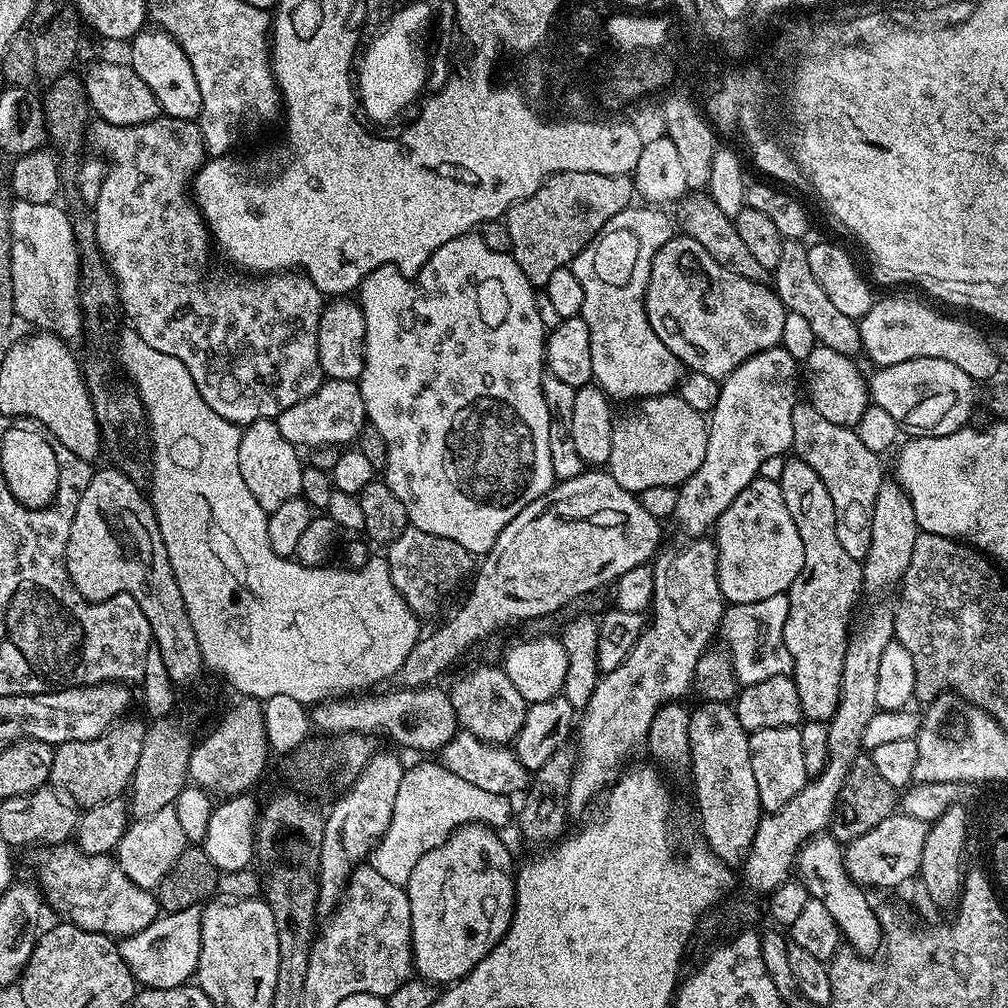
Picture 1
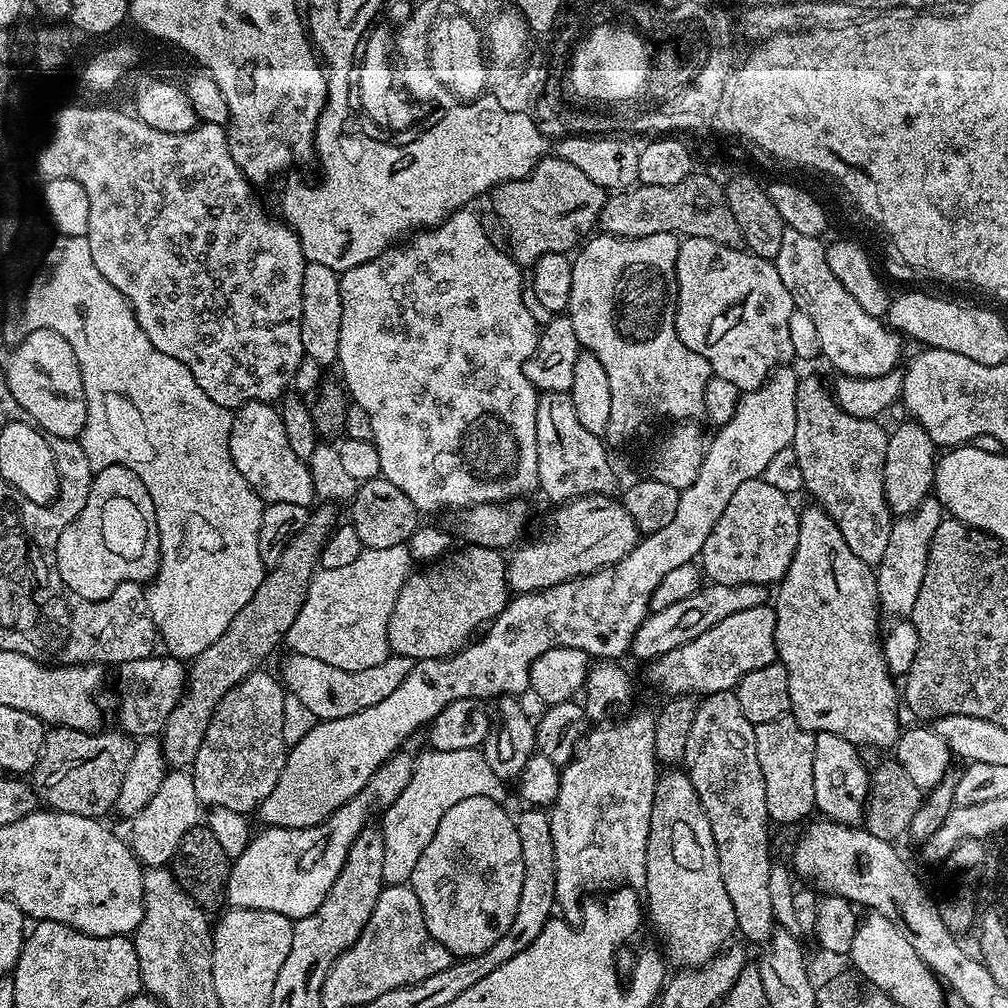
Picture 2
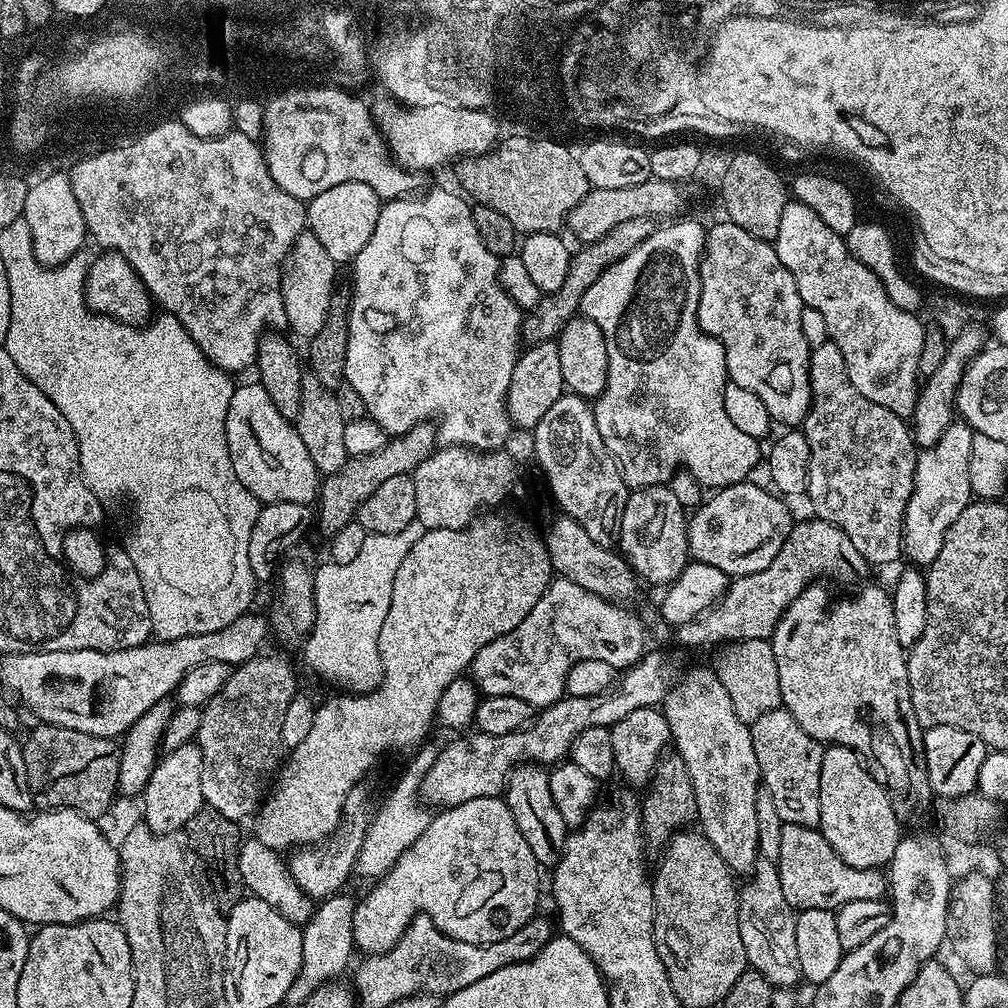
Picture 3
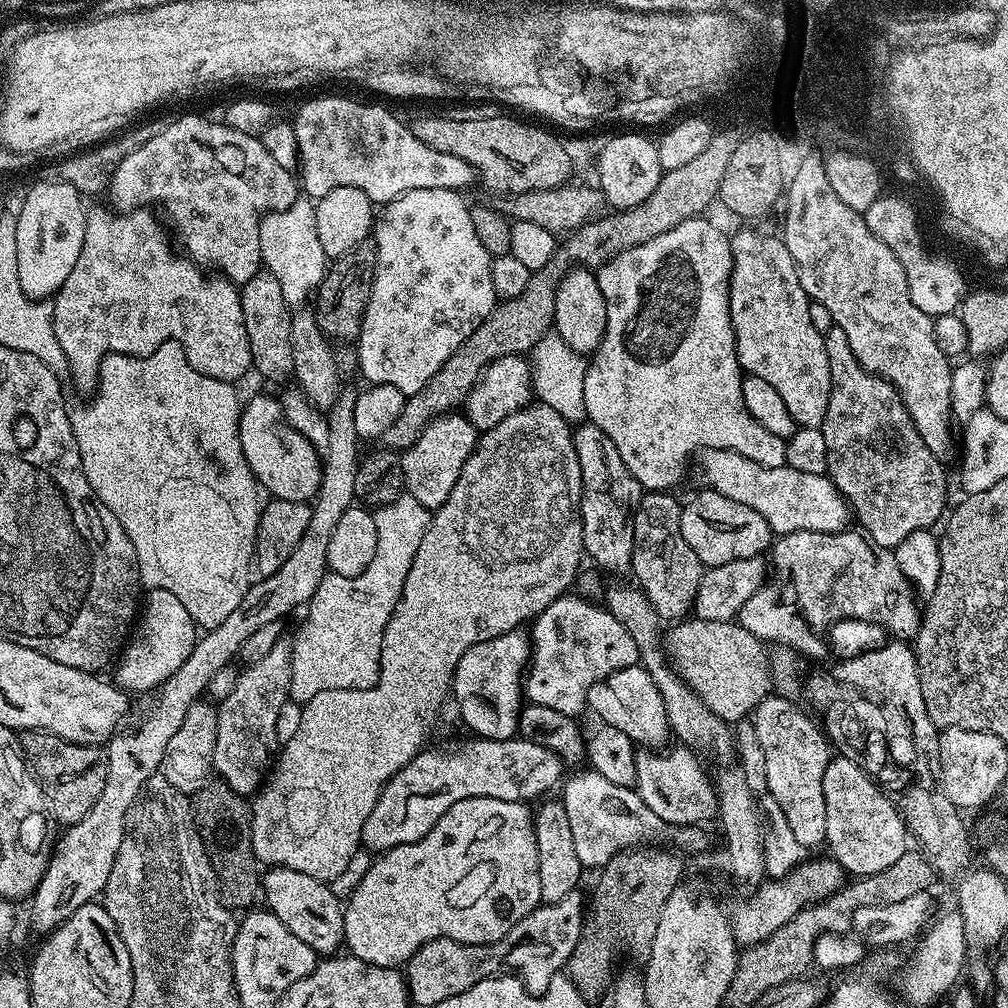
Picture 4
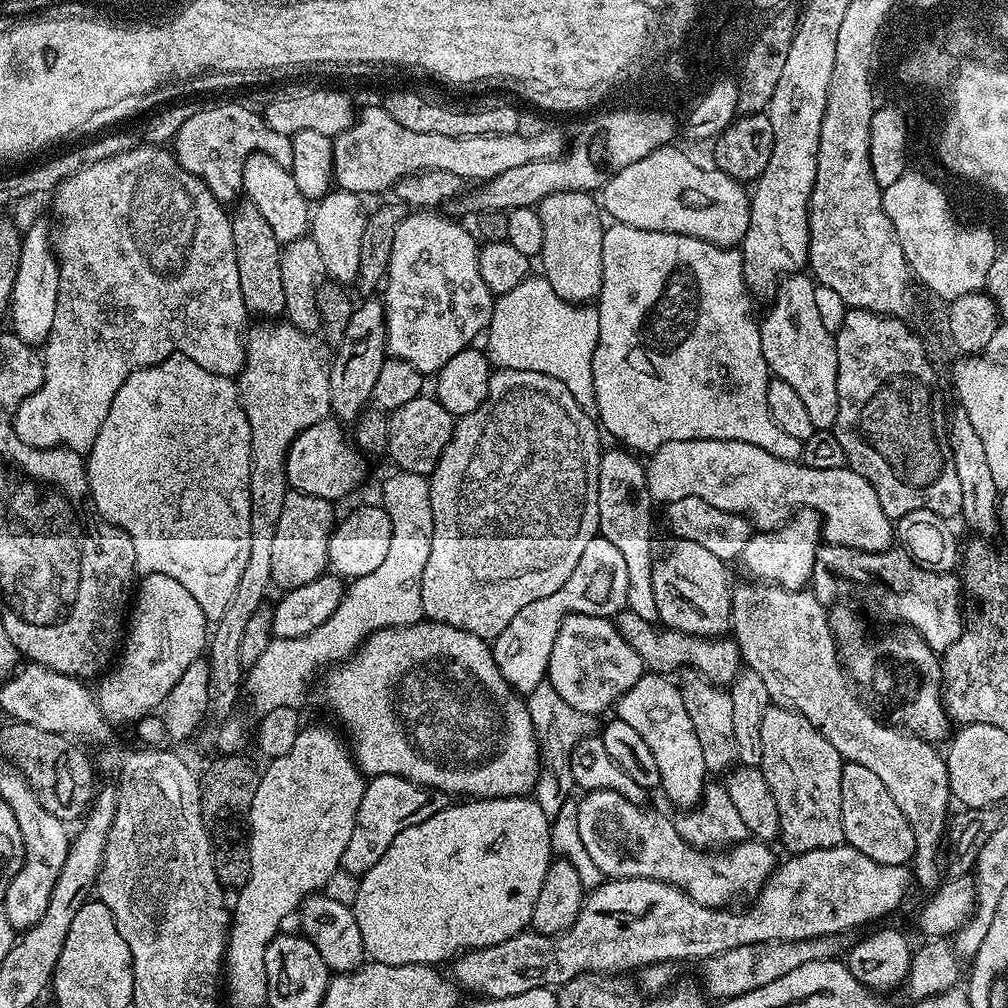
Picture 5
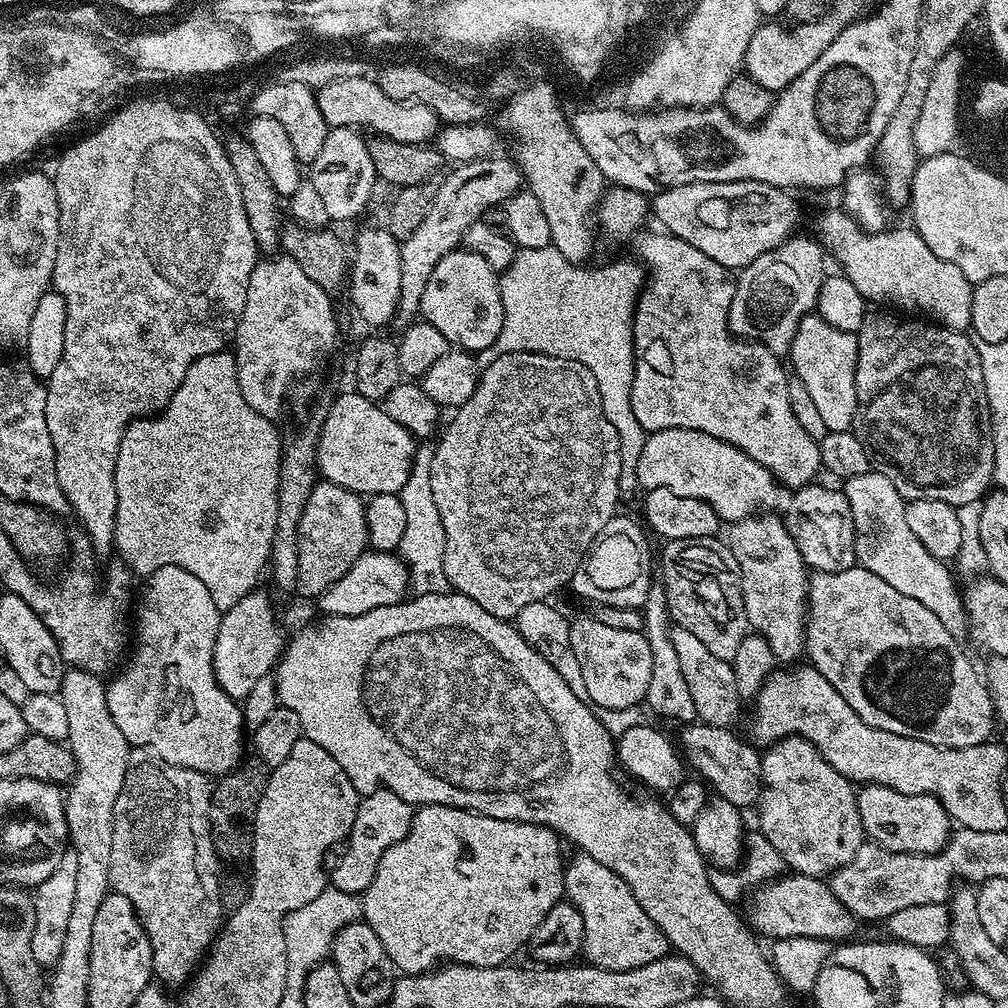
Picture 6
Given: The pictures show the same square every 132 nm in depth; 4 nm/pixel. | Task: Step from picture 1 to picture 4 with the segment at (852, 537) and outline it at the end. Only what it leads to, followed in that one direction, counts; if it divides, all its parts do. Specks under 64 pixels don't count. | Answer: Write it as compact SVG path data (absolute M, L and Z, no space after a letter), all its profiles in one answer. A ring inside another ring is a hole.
M833 326L824 333L824 345L832 379L830 402L826 406L826 418L822 425L828 451L826 475L841 496L848 501L851 515L855 519L857 516L864 523L863 531L872 543L878 548L894 550L900 545L902 538L906 538L906 534L914 534L919 528L931 529L936 526L932 524L941 523L949 507L948 482L944 478L944 468L935 456L937 453L928 448L926 442L917 434L910 414L896 393L896 387L889 380L865 372L854 358L844 331Z

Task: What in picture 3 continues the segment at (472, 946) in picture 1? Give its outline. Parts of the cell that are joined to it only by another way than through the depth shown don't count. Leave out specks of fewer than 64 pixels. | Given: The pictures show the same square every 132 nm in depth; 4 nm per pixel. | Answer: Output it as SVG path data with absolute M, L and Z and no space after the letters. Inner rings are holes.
M483 796L455 804L453 808L437 811L426 826L426 830L422 830L422 834L418 834L414 844L402 854L402 858L398 858L398 862L394 862L391 870L373 883L376 885L364 897L359 897L354 910L352 943L359 951L361 948L361 953L364 954L390 950L394 946L394 942L398 942L398 938L402 936L408 923L417 914L429 916L434 922L434 926L438 926L440 932L445 932L450 938L458 938L462 942L470 942L471 944L502 942L502 938L510 938L510 934L514 934L519 928L526 926L526 922L537 915L536 903L540 900L540 872L542 872L541 865L537 864L534 854L530 854L530 846L526 846L526 838L522 838L522 830L518 830L518 822L514 822L514 814L510 814L508 805L504 803L503 799Z

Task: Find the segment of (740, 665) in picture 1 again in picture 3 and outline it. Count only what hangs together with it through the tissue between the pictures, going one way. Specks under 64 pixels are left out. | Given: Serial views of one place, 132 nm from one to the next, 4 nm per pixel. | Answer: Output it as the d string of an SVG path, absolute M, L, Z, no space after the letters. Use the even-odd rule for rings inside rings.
M648 650L637 664L623 673L618 686L602 694L586 694L586 698L565 694L549 708L539 709L532 723L519 732L486 734L473 731L469 740L450 741L444 749L441 747L437 751L434 766L428 768L428 773L420 781L423 799L429 805L440 804L436 806L445 809L474 798L499 797L508 782L508 773L516 765L531 762L541 766L555 766L571 753L574 738L578 738L582 730L590 730L590 726L611 729L613 724L622 722L630 710L663 705L668 691L677 683L679 666L674 653Z

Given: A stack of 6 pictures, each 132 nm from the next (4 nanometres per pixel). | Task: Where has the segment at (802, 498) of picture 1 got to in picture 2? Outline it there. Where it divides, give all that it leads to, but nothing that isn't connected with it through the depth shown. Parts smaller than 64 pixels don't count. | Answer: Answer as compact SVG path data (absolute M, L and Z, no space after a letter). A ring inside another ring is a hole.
M822 506L811 507L799 509L798 546L786 574L775 589L774 638L778 663L786 670L786 678L790 678L790 714L813 734L838 734L851 744L867 746L872 750L874 742L878 742L878 750L884 750L886 726L876 726L876 700L878 696L884 696L884 708L890 708L898 684L884 661L876 574L873 565L862 562L862 558L846 546L842 530L838 530L828 511Z

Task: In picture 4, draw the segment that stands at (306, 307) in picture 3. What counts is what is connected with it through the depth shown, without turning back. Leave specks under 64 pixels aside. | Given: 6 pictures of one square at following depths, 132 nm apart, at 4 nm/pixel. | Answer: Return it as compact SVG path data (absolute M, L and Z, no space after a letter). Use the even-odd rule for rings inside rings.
M308 198L299 199L293 204L286 205L285 208L278 209L277 212L269 211L261 216L258 230L263 267L278 280L278 286L282 288L282 298L289 306L307 305L304 303L307 302L308 295L310 300L320 287L326 271L322 242L318 242L315 203Z

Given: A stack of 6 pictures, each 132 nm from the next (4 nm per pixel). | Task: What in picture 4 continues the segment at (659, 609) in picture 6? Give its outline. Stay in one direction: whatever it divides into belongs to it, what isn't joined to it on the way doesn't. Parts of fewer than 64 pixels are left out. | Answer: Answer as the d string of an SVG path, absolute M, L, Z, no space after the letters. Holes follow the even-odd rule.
M591 422L581 423L572 433L572 441L578 454L578 466L582 470L580 517L582 542L587 559L592 559L597 564L597 569L627 573L632 567L632 515L635 514L642 495L640 484L630 474L630 470L626 470L626 462L622 462L614 442L610 442L610 438L606 438L606 434L598 430L598 426Z

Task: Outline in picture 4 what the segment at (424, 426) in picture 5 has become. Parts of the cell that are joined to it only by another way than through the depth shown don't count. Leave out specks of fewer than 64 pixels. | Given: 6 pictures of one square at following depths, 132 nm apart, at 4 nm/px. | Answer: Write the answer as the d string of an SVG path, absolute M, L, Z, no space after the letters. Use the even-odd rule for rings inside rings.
M449 414L431 420L420 431L420 437L409 448L399 453L400 475L407 495L418 498L429 510L441 508L462 474L462 466L476 449L478 430L470 423L467 415Z

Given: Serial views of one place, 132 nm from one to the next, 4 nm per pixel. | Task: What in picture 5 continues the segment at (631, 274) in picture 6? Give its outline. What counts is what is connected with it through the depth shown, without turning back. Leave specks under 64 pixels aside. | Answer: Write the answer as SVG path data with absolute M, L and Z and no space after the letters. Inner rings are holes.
M532 274L514 290L495 297L486 329L486 355L493 369L532 370L558 378L585 410L595 409L592 392L592 359L598 342L598 314L588 304L571 304L558 294L543 275Z

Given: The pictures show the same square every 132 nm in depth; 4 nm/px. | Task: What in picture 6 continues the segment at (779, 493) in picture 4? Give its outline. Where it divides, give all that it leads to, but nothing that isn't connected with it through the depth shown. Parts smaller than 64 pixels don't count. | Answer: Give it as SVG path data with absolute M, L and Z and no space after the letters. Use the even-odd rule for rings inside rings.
M681 428L645 435L642 454L638 454L636 482L644 490L665 488L674 494L682 494L682 498L698 498L715 510L724 522L745 520L748 516L757 515L761 510L771 509L768 507L775 502L778 491L776 479L762 465L747 456L741 448L736 448L730 442L722 442L705 432ZM869 470L866 474L843 481L842 491L852 507L856 559L859 567L870 570L870 574L878 574L882 582L890 582L890 586L894 586L898 594L922 602L922 606L928 607L942 621L942 626L950 630L952 636L963 637L963 632L965 635L968 628L968 611L964 608L961 589L959 587L956 589L956 580L952 577L953 569L945 561L934 558L926 550L926 546L922 546L922 542L918 542L918 537L910 531L910 525L906 523L906 502L898 494L898 490L894 490L894 482L890 482L890 478L886 478L886 474L882 474L879 470Z

